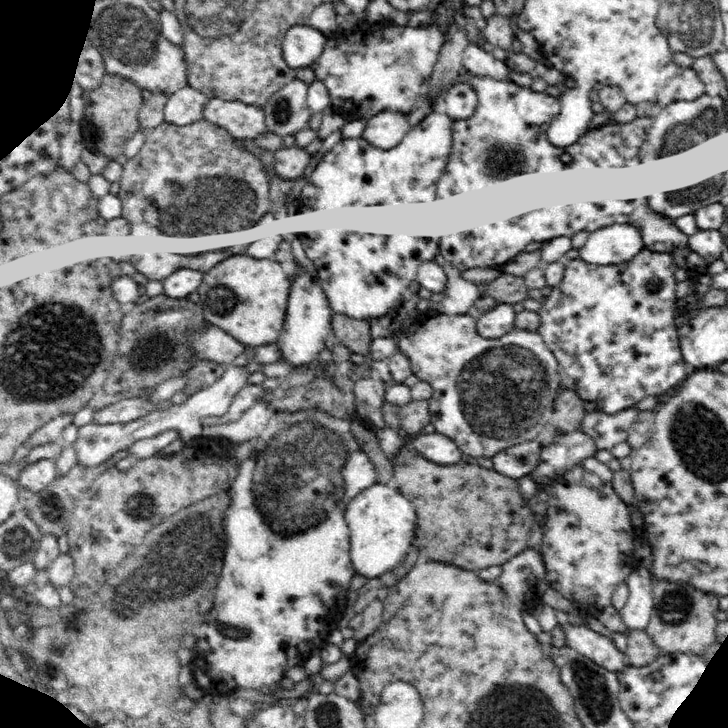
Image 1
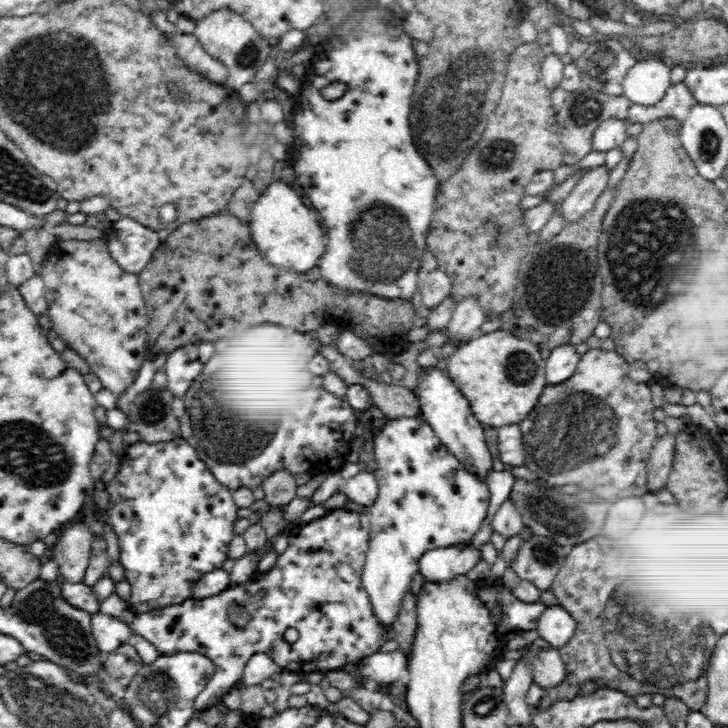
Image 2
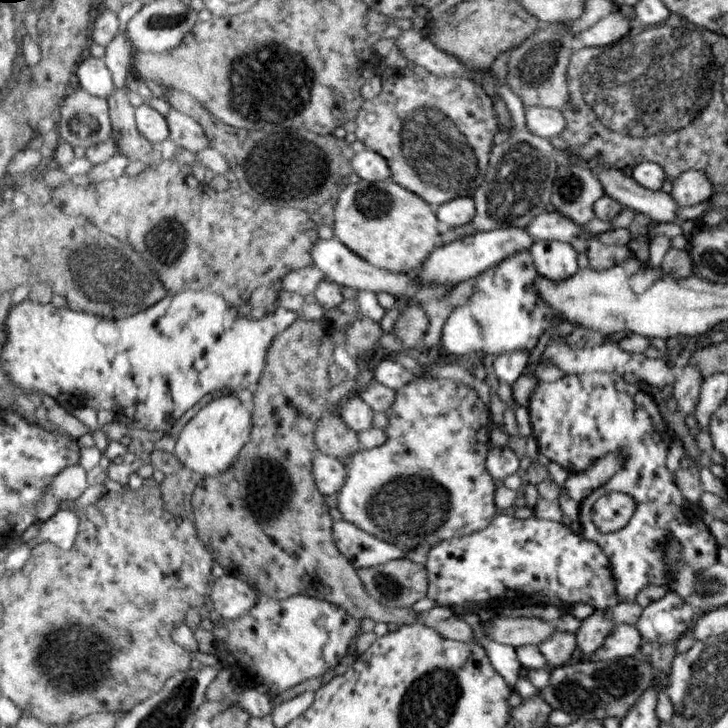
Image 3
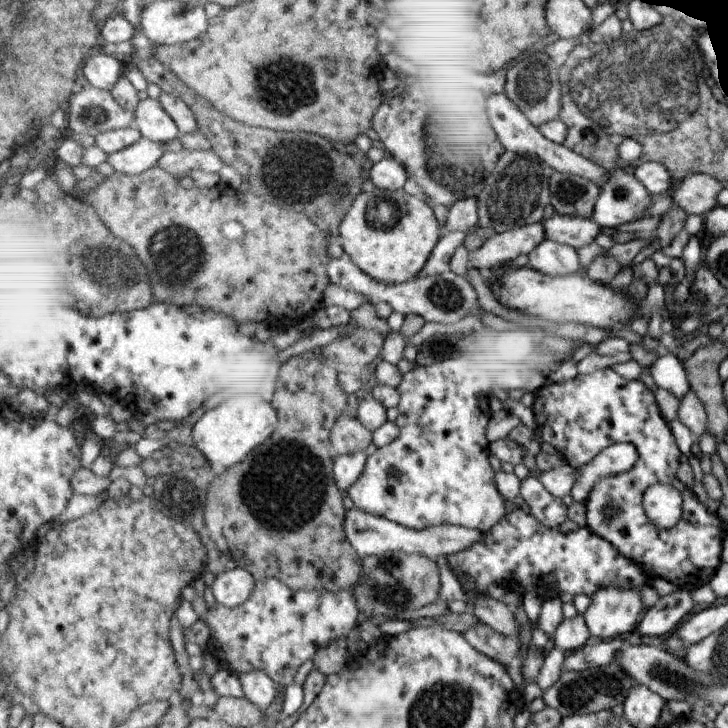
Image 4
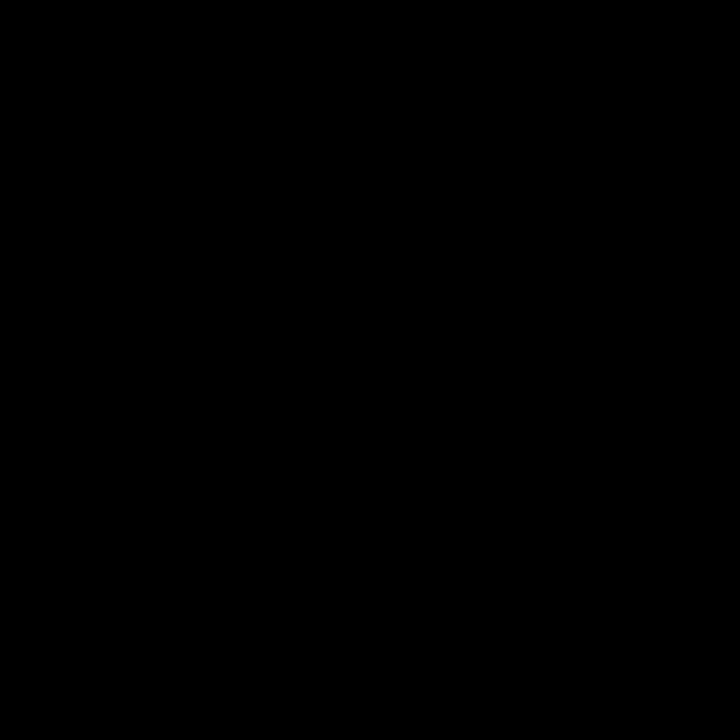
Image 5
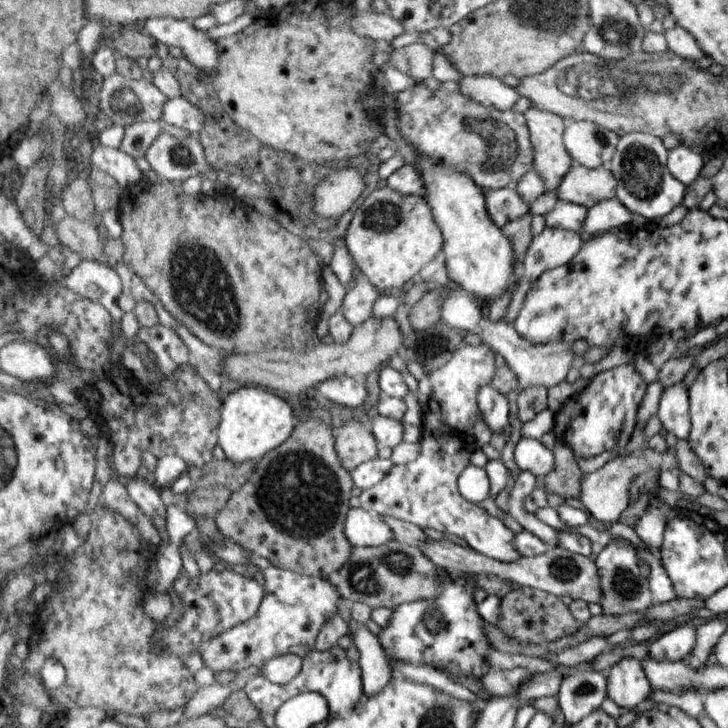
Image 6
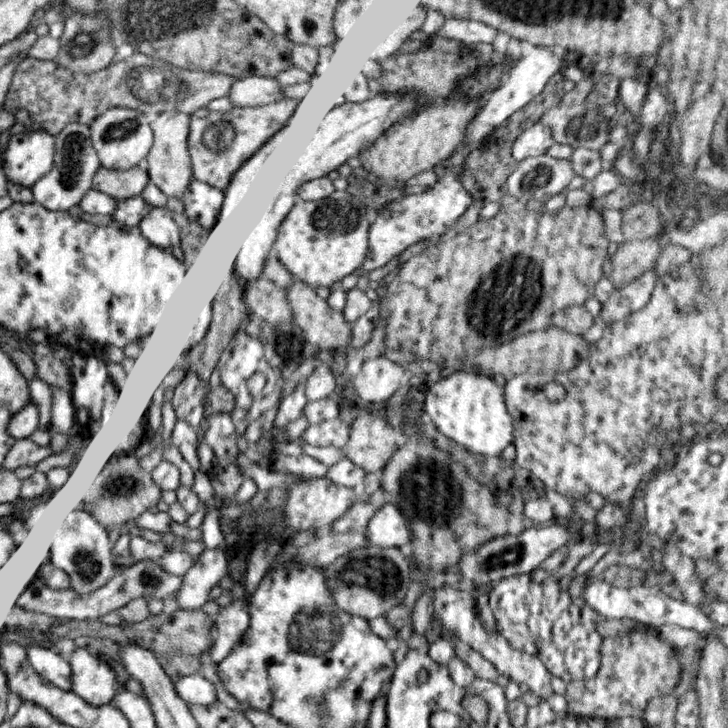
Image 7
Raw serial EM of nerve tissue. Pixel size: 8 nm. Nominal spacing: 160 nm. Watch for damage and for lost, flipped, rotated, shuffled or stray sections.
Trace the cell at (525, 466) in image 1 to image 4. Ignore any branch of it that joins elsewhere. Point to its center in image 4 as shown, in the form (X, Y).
(371, 535)

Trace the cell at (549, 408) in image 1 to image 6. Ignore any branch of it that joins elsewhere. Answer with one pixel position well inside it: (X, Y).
(426, 493)

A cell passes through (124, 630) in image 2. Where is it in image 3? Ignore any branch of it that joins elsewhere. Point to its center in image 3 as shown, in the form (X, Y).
(626, 641)

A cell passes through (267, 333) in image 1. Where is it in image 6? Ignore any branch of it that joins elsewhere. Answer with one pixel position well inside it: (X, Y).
(392, 237)

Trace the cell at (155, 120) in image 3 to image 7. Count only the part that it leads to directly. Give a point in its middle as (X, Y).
(533, 140)

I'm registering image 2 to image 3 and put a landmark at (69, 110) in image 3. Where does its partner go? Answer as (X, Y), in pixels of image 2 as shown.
(615, 60)

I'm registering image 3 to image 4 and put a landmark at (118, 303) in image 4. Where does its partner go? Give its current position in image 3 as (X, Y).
(119, 310)

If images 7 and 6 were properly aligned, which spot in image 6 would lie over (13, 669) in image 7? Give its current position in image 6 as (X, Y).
(699, 662)

